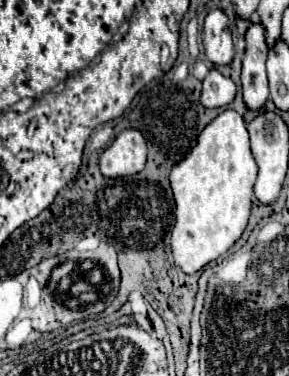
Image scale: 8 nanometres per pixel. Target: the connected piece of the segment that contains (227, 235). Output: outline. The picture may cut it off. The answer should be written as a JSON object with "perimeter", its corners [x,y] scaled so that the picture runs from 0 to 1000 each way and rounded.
{"perimeter":[[[782,290],[692,354],[664,407],[588,460],[609,535],[595,678],[637,726],[685,726],[830,636],[865,577],[886,465],[893,449],[865,407],[844,316],[817,295]]]}

